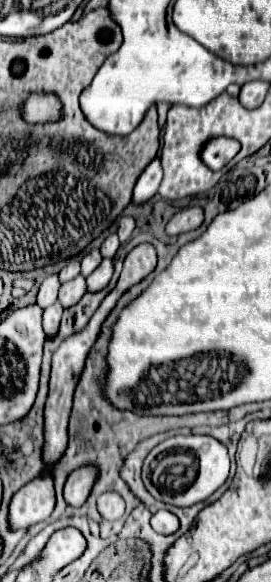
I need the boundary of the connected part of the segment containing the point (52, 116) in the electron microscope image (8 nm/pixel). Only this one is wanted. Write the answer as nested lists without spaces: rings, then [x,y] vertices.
[[[55,92],[50,94],[31,94],[21,106],[21,118],[27,124],[45,124],[45,122],[57,122],[61,120],[63,104]]]

